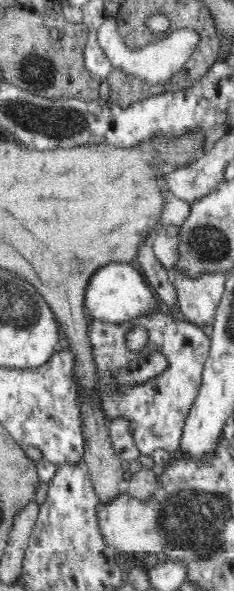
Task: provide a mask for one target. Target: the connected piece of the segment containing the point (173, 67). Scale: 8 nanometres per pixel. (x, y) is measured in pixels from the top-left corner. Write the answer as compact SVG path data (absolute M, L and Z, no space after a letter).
M109 17L101 28L98 35L99 45L103 47L104 52L108 55L113 68L120 67L125 75L134 76L144 83L147 88L148 85L155 86L157 83L164 87L172 75L176 74L184 63L188 61L188 57L192 55L194 47L200 41L196 32L188 28L181 28L180 31L168 33L160 41L155 40L154 43L139 48L136 52L130 52L126 48L126 43L122 41L122 37L119 34L119 25L115 17Z

